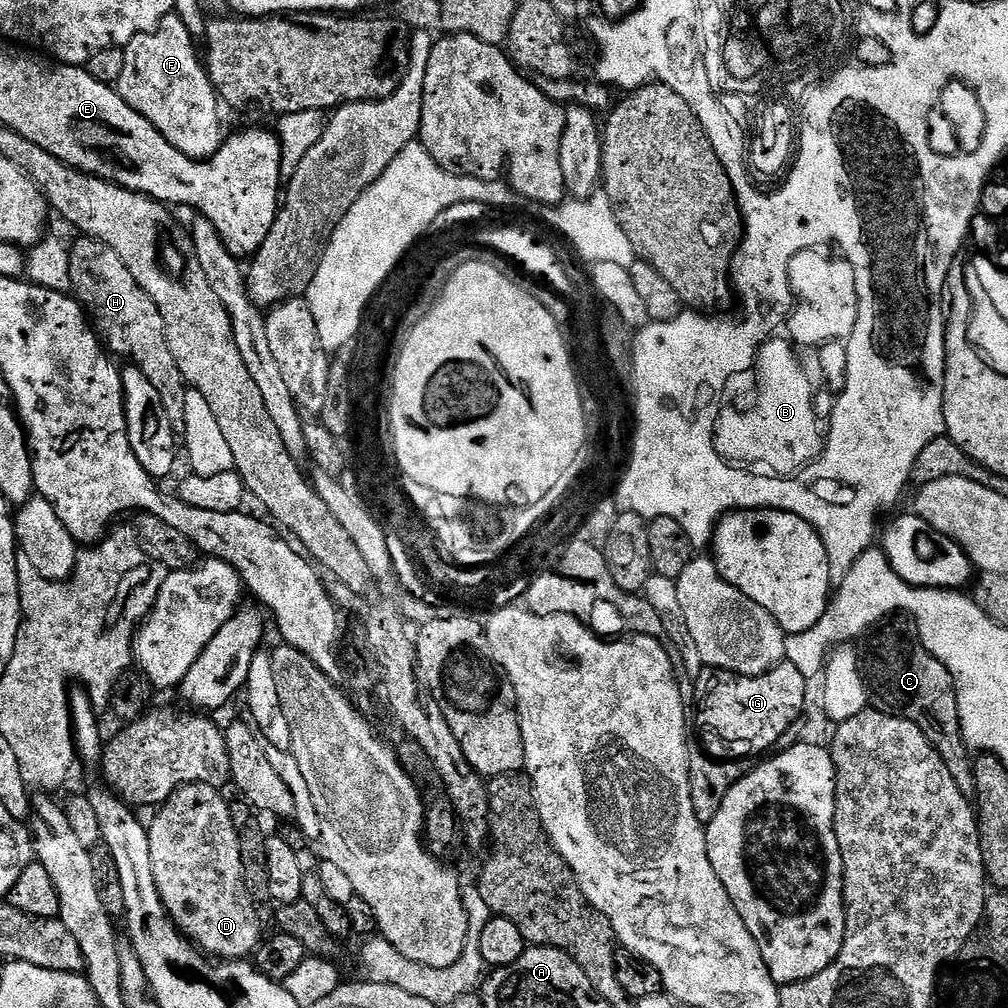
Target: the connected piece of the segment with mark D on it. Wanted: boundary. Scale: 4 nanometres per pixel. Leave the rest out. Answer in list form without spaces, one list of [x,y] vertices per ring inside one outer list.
[[[187,784],[168,799],[165,804],[157,807],[157,817],[149,825],[148,837],[150,838],[150,866],[154,866],[154,882],[158,886],[158,894],[170,914],[170,918],[176,923],[176,927],[200,949],[201,952],[209,957],[218,960],[242,960],[251,957],[251,952],[260,944],[260,920],[256,917],[258,905],[253,900],[248,887],[244,881],[244,867],[242,866],[242,850],[240,849],[240,833],[237,832],[232,821],[232,810],[229,801],[224,801],[221,789],[210,786],[209,784]]]

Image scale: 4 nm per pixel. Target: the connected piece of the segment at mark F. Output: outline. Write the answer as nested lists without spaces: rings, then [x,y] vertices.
[[[170,15],[162,18],[155,32],[138,34],[129,44],[124,45],[126,63],[122,65],[122,78],[118,78],[115,89],[120,97],[131,108],[138,110],[146,122],[150,122],[182,154],[186,154],[191,160],[206,160],[214,155],[222,143],[220,136],[220,108],[221,101],[216,95],[214,86],[208,77],[207,67],[202,63],[202,56],[196,53],[197,41],[186,30],[182,18],[178,15]]]

